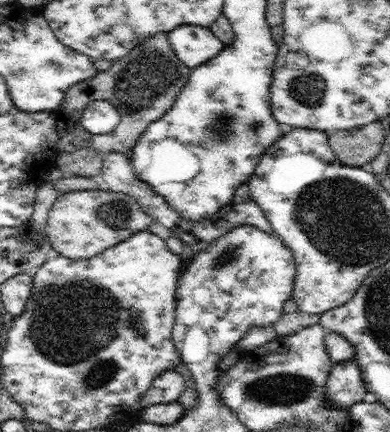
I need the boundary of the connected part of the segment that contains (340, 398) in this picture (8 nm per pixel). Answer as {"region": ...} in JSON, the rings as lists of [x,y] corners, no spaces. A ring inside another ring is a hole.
{"region":[[[349,359],[340,363],[332,364],[327,379],[326,400],[333,409],[350,409],[354,404],[362,402],[368,390],[364,386],[364,380],[359,370],[357,359]]]}

